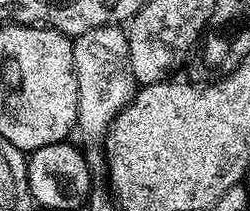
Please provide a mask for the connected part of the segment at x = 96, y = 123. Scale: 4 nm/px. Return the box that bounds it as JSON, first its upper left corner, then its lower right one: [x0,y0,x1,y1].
[73,25,136,138]

